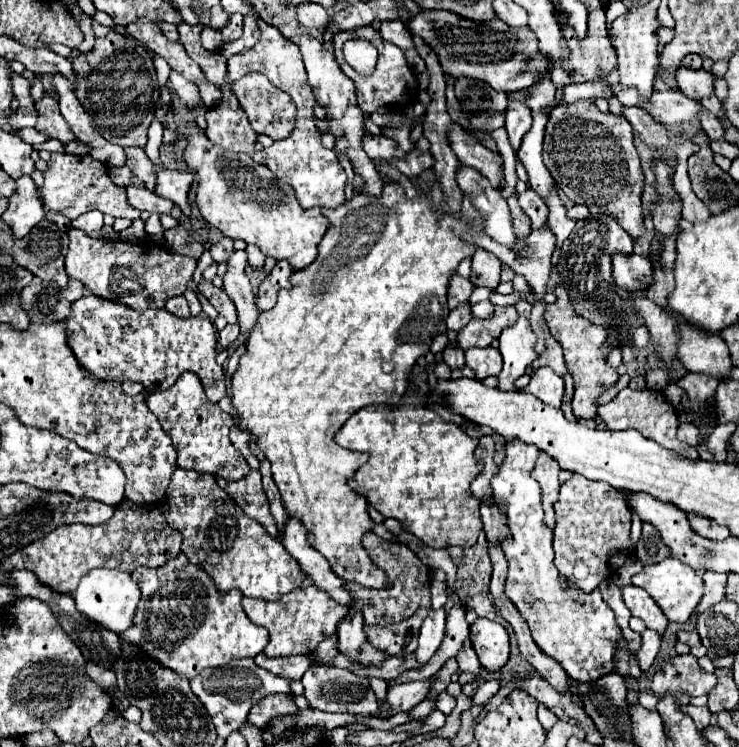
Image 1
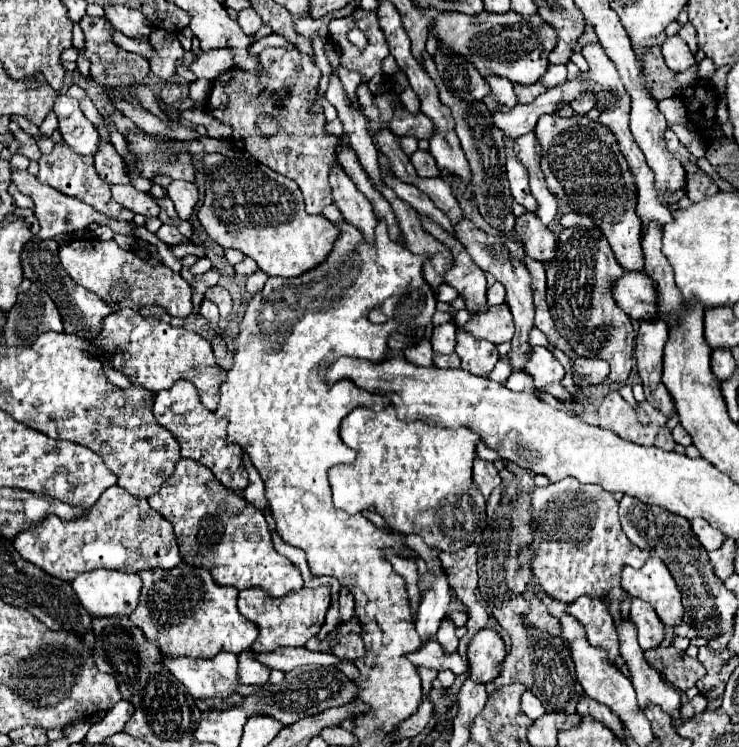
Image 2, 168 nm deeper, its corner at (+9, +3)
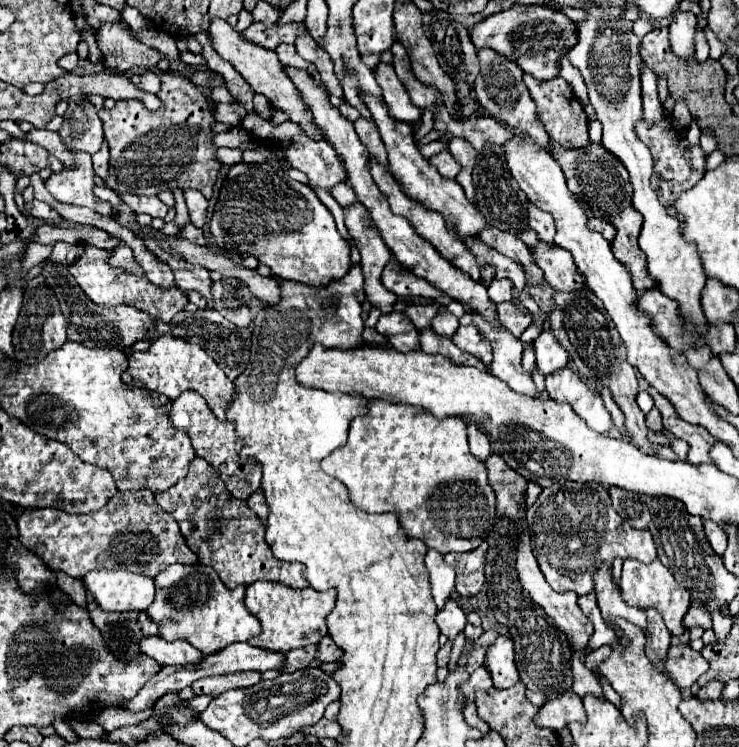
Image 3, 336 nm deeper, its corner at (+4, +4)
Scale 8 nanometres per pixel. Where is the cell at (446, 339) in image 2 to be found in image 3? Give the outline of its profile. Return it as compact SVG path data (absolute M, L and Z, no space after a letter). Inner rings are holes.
M439 307L437 315L435 315L433 321L431 321L431 327L433 327L439 335L443 335L443 337L453 337L455 329L459 327L459 321L457 321L457 317L451 315L445 307Z

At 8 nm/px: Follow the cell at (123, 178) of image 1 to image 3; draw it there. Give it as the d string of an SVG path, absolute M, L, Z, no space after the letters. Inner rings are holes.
M103 143L103 149L93 155L93 169L101 179L107 177L107 171L109 171L109 147L107 147L107 143Z

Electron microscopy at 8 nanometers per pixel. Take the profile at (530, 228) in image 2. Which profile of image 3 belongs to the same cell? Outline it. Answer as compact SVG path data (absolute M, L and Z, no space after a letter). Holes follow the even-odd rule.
M543 241L537 243L537 249L533 251L533 259L541 267L545 281L555 291L575 291L585 285L583 275L577 271L573 257L569 251L553 245L543 245Z

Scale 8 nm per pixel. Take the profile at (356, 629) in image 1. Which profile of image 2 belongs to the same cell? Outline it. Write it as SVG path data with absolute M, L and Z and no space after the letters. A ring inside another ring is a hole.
M342 588L340 590L340 620L346 622L354 616L354 596L350 594L350 590Z

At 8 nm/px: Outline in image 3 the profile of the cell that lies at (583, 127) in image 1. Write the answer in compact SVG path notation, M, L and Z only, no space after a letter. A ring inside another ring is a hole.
M553 143L551 155L563 167L569 191L577 199L583 199L591 207L591 211L597 219L603 219L603 221L609 221L615 225L617 237L611 243L613 255L617 261L621 261L623 265L627 265L631 269L635 289L637 291L655 289L657 285L655 285L655 281L651 281L651 277L647 273L647 261L643 257L643 251L637 245L637 237L639 237L639 231L643 225L643 217L633 209L633 203L631 203L633 187L629 183L627 169L621 165L621 161L615 161L615 157L611 157L611 153L603 145L595 145L595 143L591 143L585 149L575 149L575 151L563 149L561 145Z

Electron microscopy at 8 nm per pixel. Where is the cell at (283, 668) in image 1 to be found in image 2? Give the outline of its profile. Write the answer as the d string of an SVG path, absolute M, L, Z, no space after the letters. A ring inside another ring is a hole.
M250 650L238 656L238 676L242 684L266 684L270 676L270 666L258 662Z

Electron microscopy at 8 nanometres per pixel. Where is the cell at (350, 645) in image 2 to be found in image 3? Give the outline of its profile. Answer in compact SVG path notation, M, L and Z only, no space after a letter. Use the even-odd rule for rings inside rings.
M329 635L317 643L317 655L315 655L317 661L333 663L333 661L339 661L339 657L341 657L341 649L333 643L333 639Z

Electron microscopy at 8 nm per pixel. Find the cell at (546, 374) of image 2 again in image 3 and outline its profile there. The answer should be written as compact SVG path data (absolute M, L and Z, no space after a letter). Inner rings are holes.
M545 327L545 331L535 339L535 353L537 353L537 367L541 369L543 375L549 375L555 369L563 369L569 365L569 353L553 335L551 327Z

